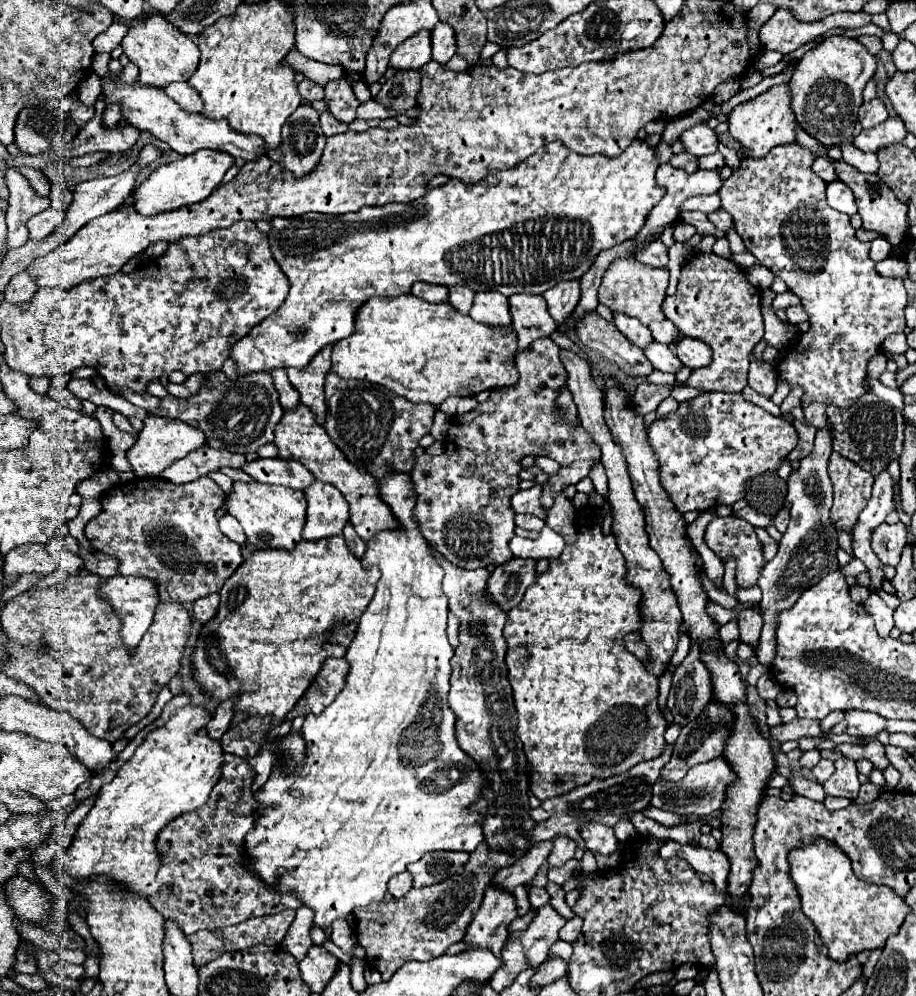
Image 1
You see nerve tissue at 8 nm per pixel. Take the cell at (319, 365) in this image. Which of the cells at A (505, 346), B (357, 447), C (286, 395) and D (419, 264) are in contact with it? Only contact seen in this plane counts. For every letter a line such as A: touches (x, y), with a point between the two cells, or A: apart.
A: touches (330, 358)
B: touches (325, 397)
C: touches (292, 385)
D: touches (310, 360)

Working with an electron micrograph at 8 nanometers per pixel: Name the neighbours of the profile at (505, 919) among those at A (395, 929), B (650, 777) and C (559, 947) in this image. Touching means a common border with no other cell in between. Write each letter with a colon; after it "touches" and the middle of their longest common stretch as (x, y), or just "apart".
A: touches (475, 913)
B: apart
C: apart

